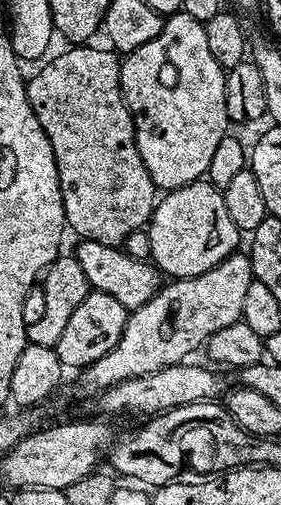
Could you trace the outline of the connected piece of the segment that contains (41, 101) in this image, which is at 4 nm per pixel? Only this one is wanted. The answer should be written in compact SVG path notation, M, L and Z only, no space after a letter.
M68 47L65 53L45 60L27 82L28 102L54 151L67 228L85 241L120 247L133 231L144 229L152 220L158 190L146 171L146 163L142 163L142 155L138 155L136 125L120 90L121 58L108 47L88 48L92 47Z

